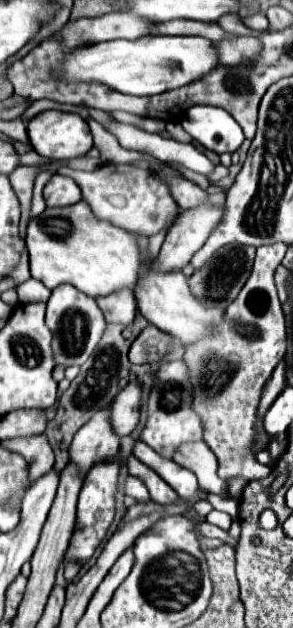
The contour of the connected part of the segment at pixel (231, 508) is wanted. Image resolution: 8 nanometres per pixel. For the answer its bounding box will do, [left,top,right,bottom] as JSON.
[202,495,239,520]

